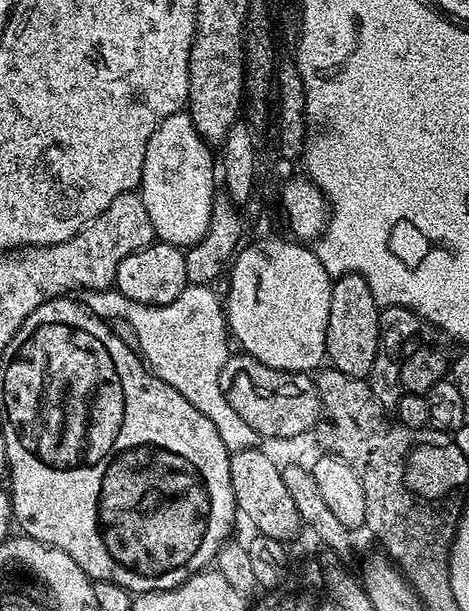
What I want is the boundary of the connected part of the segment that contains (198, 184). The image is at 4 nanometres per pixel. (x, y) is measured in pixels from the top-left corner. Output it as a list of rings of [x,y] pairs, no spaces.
[[[186,111],[173,113],[164,119],[149,137],[140,196],[157,240],[187,249],[207,233],[218,187],[216,161],[215,158],[213,161],[210,149]]]

